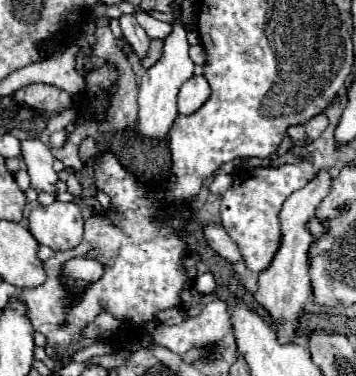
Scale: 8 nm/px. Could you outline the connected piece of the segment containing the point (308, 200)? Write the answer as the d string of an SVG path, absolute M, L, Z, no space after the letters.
M320 169L308 185L304 185L302 189L298 189L296 193L292 193L286 199L286 203L280 211L280 223L282 223L280 249L274 255L270 267L266 271L262 271L258 277L258 289L254 293L254 299L278 321L278 323L274 323L272 329L276 331L276 337L280 339L280 343L294 343L300 337L298 323L304 313L304 305L310 297L308 247L310 247L312 235L308 235L308 221L314 217L314 211L320 205L320 201L328 195L330 185L332 185L330 173L326 169Z

